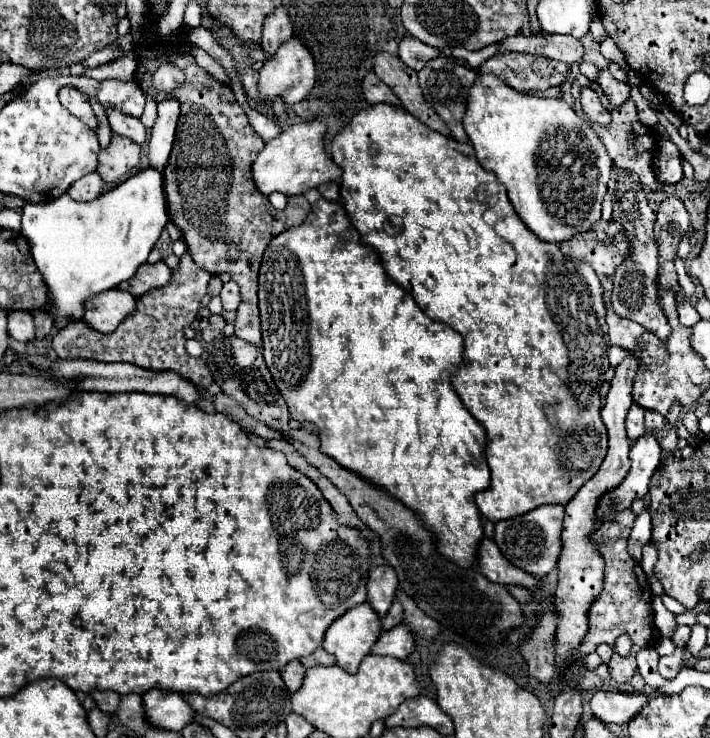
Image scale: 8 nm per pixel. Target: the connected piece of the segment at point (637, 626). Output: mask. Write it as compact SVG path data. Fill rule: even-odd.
M625 510L623 514L615 514L611 518L611 522L601 524L597 533L591 536L595 548L600 550L600 554L605 558L605 578L603 578L605 586L603 586L599 598L591 604L591 610L587 614L589 630L585 634L583 642L579 644L579 648L575 648L575 656L573 656L573 660L579 662L583 656L593 652L597 648L597 644L601 644L601 642L607 642L609 646L615 648L615 640L621 634L627 634L633 642L631 654L619 656L617 652L613 652L613 658L611 658L611 664L609 664L609 674L617 684L629 682L633 678L633 674L637 672L635 654L639 650L647 648L647 646L655 646L657 638L659 638L659 630L655 626L653 608L651 608L651 598L653 598L651 586L647 582L647 576L645 576L643 568L627 552L627 538L629 538L633 522L635 522L633 512ZM603 538L605 538L605 541Z

